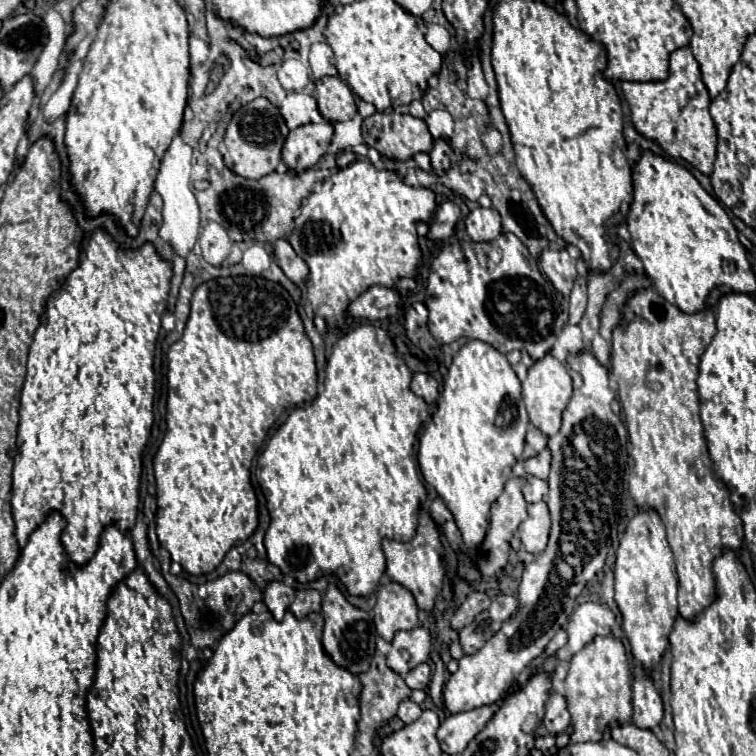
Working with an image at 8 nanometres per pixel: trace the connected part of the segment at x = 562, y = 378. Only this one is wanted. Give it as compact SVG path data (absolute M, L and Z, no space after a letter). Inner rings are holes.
M546 354L544 358L536 360L528 370L528 378L522 382L522 398L524 398L530 422L546 436L558 434L562 410L568 404L570 396L572 396L572 378L566 366L560 360L556 360L552 354Z

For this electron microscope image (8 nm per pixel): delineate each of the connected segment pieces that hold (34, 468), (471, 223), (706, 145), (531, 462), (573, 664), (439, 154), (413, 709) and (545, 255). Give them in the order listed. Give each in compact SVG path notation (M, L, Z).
M98 230L90 236L86 246L86 258L82 258L80 266L64 280L60 290L56 290L42 314L42 322L34 334L34 342L30 346L28 354L28 372L22 388L20 398L20 426L18 426L18 454L14 456L14 484L12 484L12 518L14 518L14 534L18 540L18 546L24 548L28 542L28 536L48 518L48 514L58 512L66 520L66 528L62 530L60 542L68 556L68 562L76 566L84 566L94 552L98 550L100 534L108 526L118 526L124 534L130 532L130 528L136 522L136 510L138 510L138 486L140 486L140 472L142 472L142 450L148 442L150 428L152 428L152 398L154 398L154 348L156 338L160 332L160 320L166 310L166 298L168 298L168 278L172 278L172 270L168 270L168 262L160 260L152 244L144 244L140 250L122 252L118 244L112 240L110 234L104 230Z
M476 208L466 216L466 232L474 242L488 242L502 234L500 214L494 208Z
M680 48L670 56L670 76L662 82L622 82L624 98L630 104L634 128L654 140L670 158L682 158L704 176L712 174L716 160L716 126L708 112L710 96L700 76L700 66L690 48Z
M544 448L538 456L528 458L524 462L524 470L530 476L536 476L540 480L546 480L548 478L548 472L550 472L550 460L552 460L552 456L548 454L548 448Z
M606 636L606 638L594 638L582 652L578 652L572 660L570 660L570 668L568 668L568 676L566 676L566 702L568 702L568 710L572 714L572 734L570 734L570 742L568 744L576 744L576 742L598 742L604 736L604 730L608 728L610 722L630 722L632 718L632 684L630 684L630 670L628 670L628 660L626 660L626 650L622 646L620 640L616 640L614 636Z
M436 140L434 142L434 148L430 152L430 160L432 160L434 172L448 170L452 166L452 162L454 162L454 152L452 152L450 144L444 142L444 140Z
M404 700L404 702L398 706L398 714L396 714L396 716L398 716L404 724L410 724L410 722L418 720L420 714L422 714L422 710L420 710L418 704L414 704L412 700Z
M548 248L542 252L538 266L548 276L548 280L554 284L554 288L568 300L574 280L578 276L576 260L570 258L570 254L566 250L550 250Z

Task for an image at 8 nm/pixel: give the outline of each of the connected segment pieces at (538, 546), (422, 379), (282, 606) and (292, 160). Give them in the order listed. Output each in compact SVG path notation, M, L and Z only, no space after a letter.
M546 502L528 504L528 518L518 526L518 536L530 554L540 554L548 544L550 514Z
M414 374L412 392L432 404L438 400L438 382L430 374Z
M270 582L264 590L264 604L272 612L272 616L276 620L280 620L286 614L286 610L290 608L290 604L294 602L294 596L296 596L294 588L284 586L282 582Z
M308 124L290 130L282 144L282 162L292 174L300 174L312 168L326 152L332 138L332 124Z

